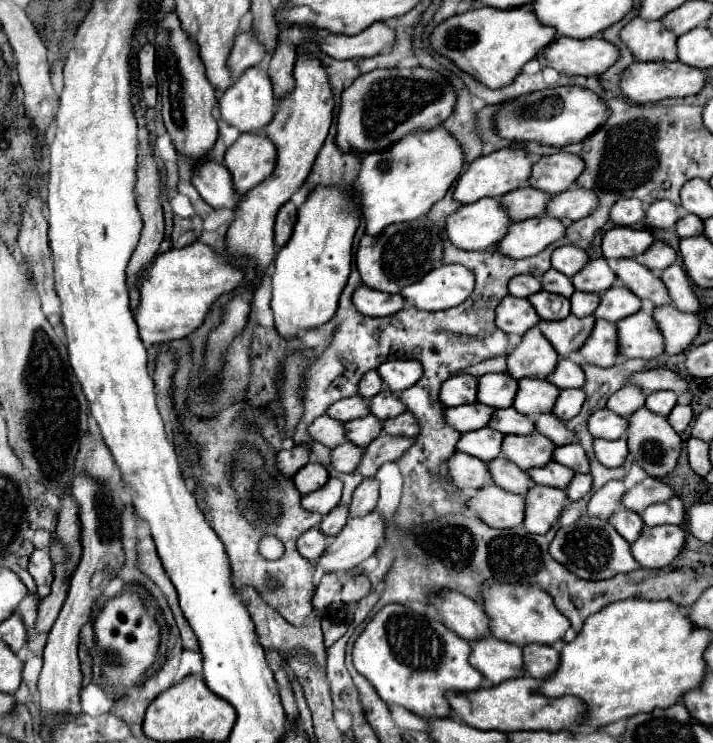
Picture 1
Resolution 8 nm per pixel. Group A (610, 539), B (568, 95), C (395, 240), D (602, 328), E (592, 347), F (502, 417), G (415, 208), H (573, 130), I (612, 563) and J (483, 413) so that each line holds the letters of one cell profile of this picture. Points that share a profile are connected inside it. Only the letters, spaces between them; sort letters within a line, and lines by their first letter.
A I
B H
C
D E
F
G
J

